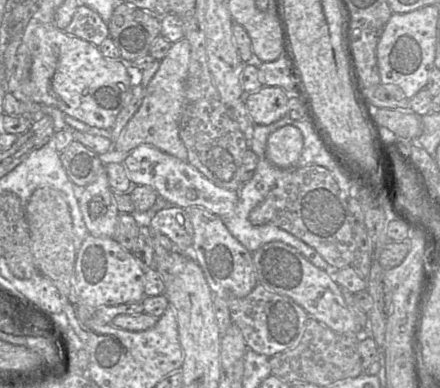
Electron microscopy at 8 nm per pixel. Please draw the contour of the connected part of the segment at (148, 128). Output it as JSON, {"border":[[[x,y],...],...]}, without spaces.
{"border":[[[183,38],[172,44],[167,56],[145,90],[141,106],[114,143],[119,152],[130,153],[140,145],[152,145],[163,152],[187,162],[188,152],[179,136],[179,125],[185,104],[185,87],[189,70],[191,46]]]}

